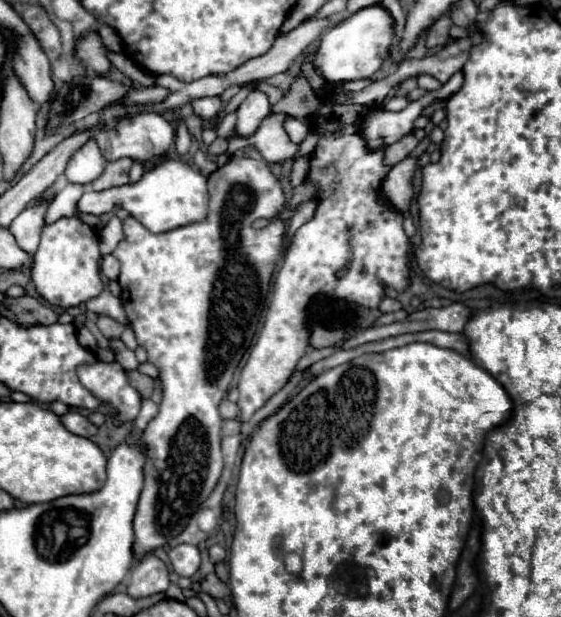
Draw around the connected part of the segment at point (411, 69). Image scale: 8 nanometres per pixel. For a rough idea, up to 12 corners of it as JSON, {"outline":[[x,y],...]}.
{"outline":[[469,39],[425,59],[405,59],[399,79],[421,73],[447,83],[467,61]]}

